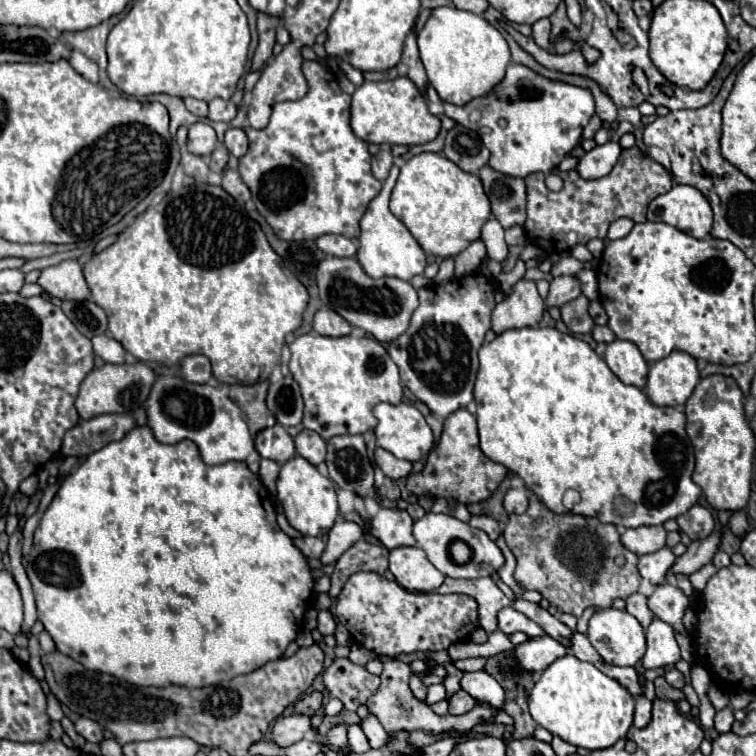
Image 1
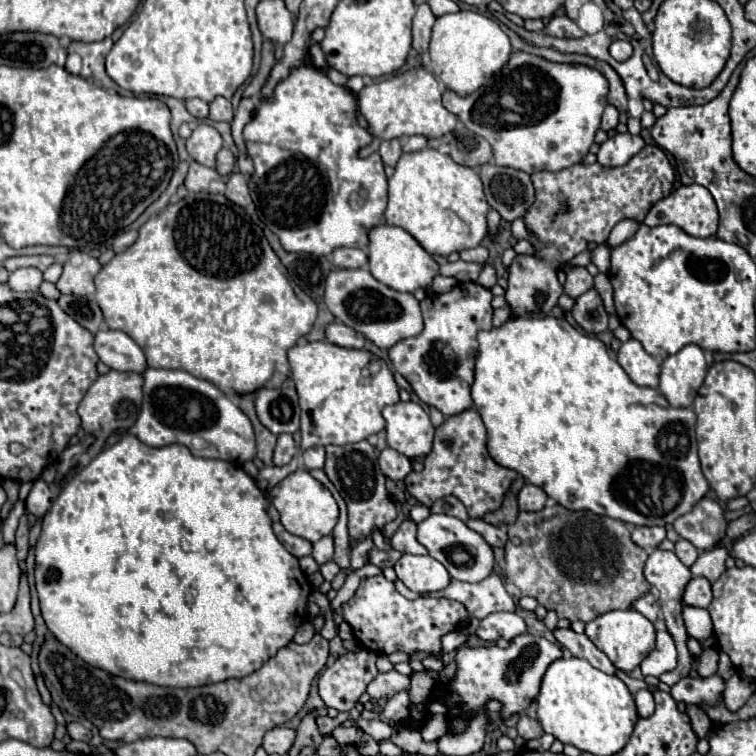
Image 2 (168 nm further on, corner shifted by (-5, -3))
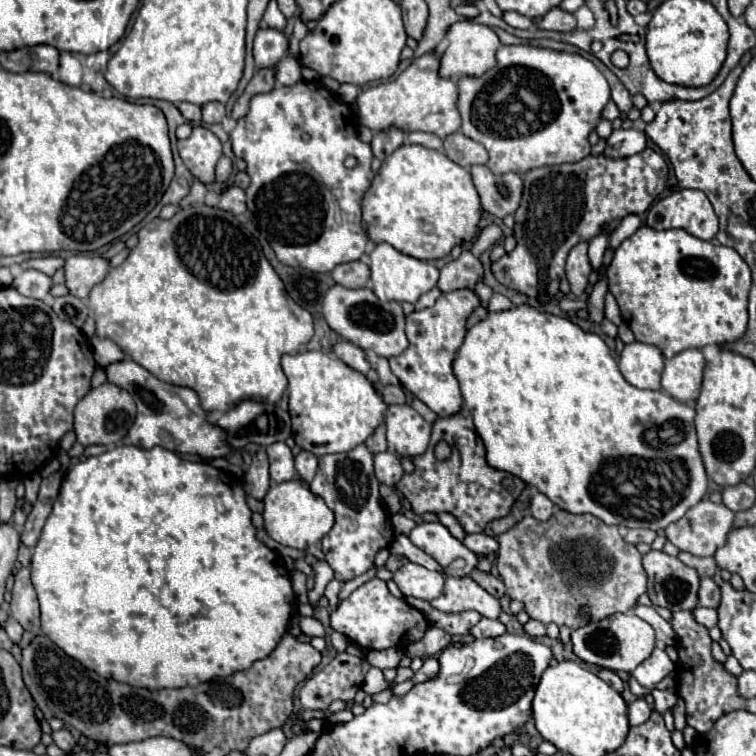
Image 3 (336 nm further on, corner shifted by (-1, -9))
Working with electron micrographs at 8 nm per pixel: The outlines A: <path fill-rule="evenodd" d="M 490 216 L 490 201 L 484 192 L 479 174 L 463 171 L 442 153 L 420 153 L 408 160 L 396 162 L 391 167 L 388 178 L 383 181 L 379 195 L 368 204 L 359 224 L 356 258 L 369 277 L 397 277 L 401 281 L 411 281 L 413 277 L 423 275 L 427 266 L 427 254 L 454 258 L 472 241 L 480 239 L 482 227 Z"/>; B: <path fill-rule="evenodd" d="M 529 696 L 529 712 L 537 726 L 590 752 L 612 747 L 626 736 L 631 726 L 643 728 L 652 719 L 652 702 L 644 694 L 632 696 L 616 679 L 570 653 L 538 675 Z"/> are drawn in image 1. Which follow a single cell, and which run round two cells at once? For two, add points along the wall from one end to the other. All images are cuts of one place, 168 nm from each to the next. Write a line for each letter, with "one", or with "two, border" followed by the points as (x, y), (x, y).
A: two, border (399, 163), (399, 172), (390, 191), (388, 208), (405, 226), (426, 254)
B: two, border (634, 696), (633, 711), (633, 725)

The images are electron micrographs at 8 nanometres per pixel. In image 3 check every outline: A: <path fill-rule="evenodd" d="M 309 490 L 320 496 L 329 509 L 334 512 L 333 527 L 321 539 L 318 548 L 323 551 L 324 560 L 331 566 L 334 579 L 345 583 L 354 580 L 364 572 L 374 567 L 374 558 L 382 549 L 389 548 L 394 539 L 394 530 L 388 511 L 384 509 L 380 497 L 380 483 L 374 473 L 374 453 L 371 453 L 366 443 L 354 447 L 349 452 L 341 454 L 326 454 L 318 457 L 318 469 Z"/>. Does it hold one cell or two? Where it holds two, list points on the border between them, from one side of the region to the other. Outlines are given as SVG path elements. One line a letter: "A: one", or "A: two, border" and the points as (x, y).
A: one

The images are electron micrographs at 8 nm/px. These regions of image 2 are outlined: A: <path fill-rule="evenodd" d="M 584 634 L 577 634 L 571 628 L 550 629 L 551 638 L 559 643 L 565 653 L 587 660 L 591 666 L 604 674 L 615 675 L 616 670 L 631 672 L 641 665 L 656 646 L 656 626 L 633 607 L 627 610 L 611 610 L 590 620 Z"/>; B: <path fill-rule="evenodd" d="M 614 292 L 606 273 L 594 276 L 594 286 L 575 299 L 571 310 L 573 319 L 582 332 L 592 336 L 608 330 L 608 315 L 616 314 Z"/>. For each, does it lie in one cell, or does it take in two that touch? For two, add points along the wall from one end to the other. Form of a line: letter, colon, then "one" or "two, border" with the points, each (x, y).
A: two, border (584, 634), (604, 653), (616, 669)
B: two, border (593, 289), (598, 293), (602, 306), (608, 314)

